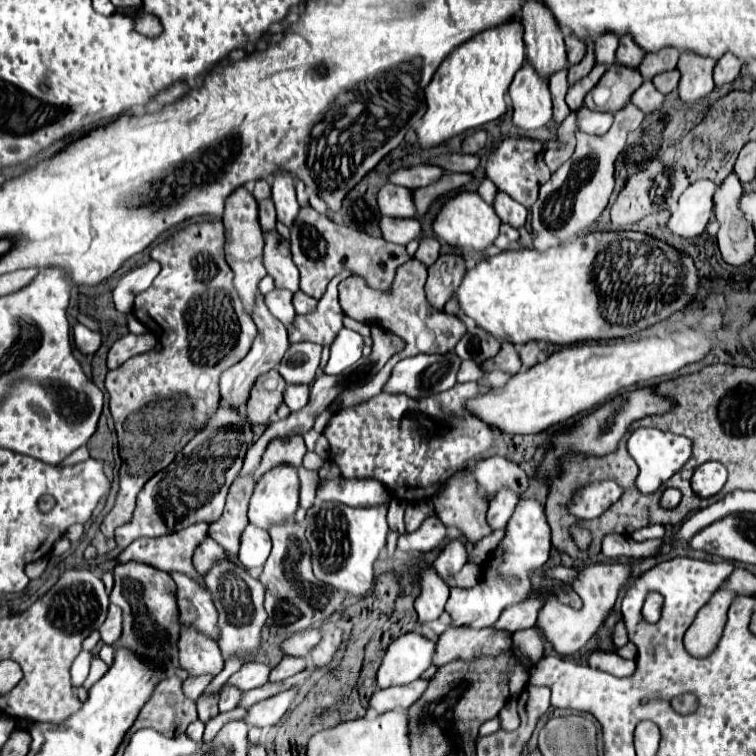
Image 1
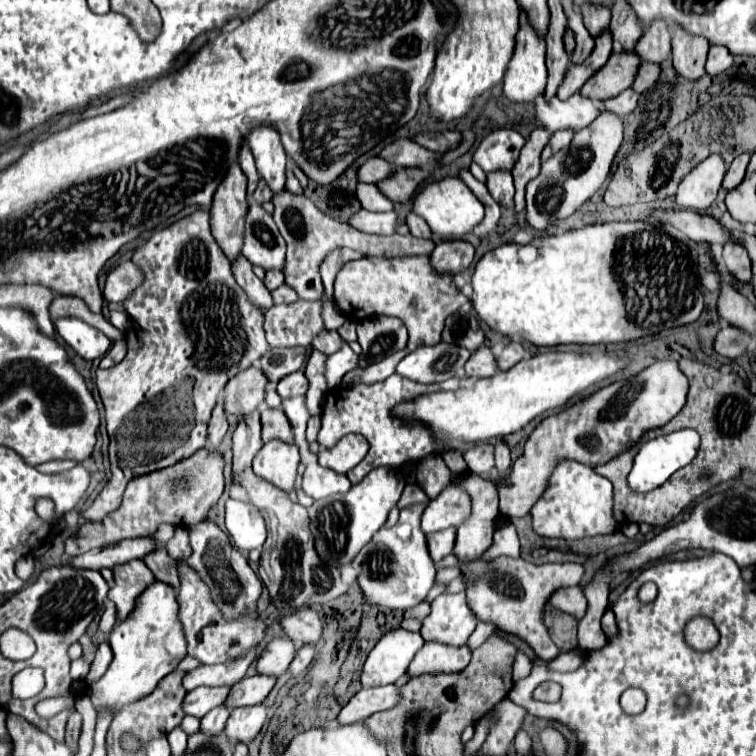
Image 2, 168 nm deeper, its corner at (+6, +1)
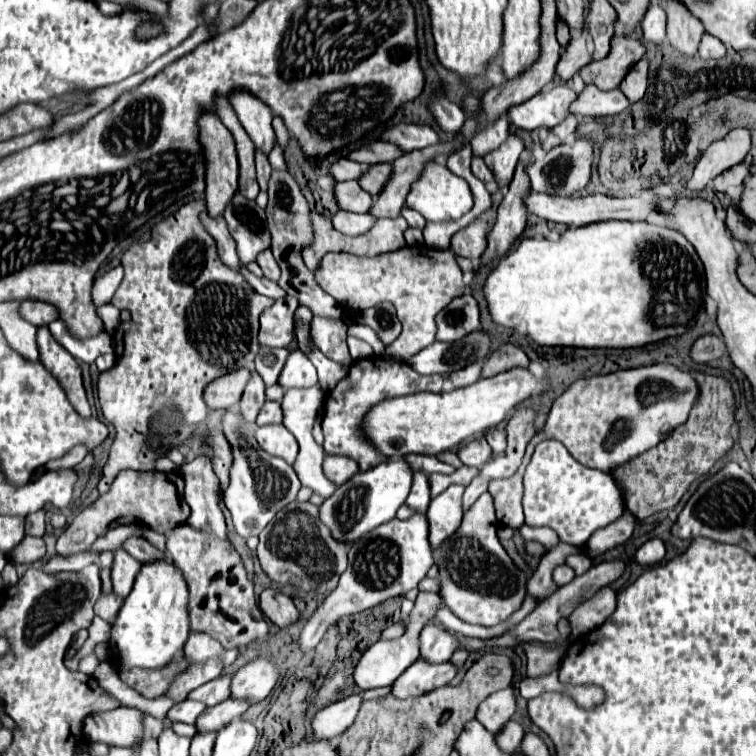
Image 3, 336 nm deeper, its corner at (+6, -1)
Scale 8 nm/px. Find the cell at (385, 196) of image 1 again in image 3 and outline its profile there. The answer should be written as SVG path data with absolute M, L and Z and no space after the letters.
M355 180L337 182L335 184L335 200L341 210L349 210L349 212L367 212L373 202L373 198Z

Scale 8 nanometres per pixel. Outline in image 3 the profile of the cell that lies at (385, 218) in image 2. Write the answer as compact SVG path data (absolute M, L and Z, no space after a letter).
M337 210L331 216L331 222L333 222L335 230L339 230L341 234L359 236L359 234L365 234L367 228L371 228L375 224L375 218L369 218L369 214L355 214L355 212Z

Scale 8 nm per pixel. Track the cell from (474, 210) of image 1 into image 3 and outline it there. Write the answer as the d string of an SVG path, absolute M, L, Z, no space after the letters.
M427 162L421 176L411 184L405 204L417 210L427 222L441 222L441 220L461 218L473 206L473 198L463 178L455 176L447 166L441 166L437 162Z

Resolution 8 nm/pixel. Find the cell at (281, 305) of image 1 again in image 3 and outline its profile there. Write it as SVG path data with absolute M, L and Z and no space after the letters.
M263 250L259 256L257 256L257 264L261 266L263 274L271 280L279 280L279 264L275 262L271 250Z

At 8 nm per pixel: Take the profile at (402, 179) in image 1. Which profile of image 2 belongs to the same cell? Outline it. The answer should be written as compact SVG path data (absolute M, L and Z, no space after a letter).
M369 158L361 168L359 168L359 182L381 182L393 174L393 166L387 160L381 158Z

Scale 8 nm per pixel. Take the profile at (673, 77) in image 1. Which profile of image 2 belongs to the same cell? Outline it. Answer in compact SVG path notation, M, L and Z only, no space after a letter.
M641 64L639 72L637 72L637 80L635 80L633 90L639 92L639 94L645 92L645 90L649 90L659 80L659 76L661 76L659 64Z

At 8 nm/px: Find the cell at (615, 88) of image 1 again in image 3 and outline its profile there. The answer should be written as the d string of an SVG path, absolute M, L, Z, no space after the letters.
M613 36L609 54L601 60L589 62L579 70L585 84L595 84L601 90L615 90L625 74L645 54L645 46L633 36Z

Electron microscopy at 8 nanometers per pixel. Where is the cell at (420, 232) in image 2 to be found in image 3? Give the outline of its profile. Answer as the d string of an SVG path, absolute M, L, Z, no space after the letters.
M403 208L401 210L401 216L407 220L407 224L409 226L413 226L413 228L423 228L425 226L425 218L421 218L415 210L411 210L411 208Z

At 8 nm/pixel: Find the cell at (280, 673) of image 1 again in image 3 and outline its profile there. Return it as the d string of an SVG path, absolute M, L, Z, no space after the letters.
M231 698L213 706L213 708L207 708L203 710L203 714L197 718L195 722L195 728L199 734L205 734L205 732L219 732L223 726L227 726L231 720L239 718L245 710L247 710L247 702L233 702Z

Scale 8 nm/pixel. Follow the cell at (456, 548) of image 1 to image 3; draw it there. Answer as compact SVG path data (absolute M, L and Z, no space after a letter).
M451 484L445 492L435 496L427 510L429 520L429 542L431 546L439 546L445 538L449 538L461 524L463 508L461 508L461 496L463 486Z

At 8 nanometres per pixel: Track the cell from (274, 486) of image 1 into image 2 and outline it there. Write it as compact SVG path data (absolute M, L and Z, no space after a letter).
M271 440L265 444L253 464L255 476L271 482L283 492L291 492L295 488L295 476L299 466L299 450L295 444L279 444L279 440Z

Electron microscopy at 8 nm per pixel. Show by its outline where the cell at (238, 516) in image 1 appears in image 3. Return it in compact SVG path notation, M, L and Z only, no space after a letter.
M251 370L251 378L245 386L245 392L241 396L241 404L239 404L239 412L243 414L243 418L247 418L247 422L251 422L255 426L255 418L259 408L265 402L265 386L263 380L259 378L259 374L255 370Z

